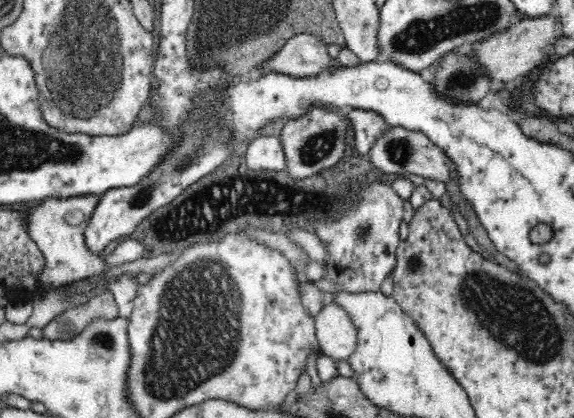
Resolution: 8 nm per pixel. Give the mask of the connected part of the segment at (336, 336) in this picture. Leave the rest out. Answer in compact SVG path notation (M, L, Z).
M335 299L316 315L317 338L324 355L350 361L359 343L359 329L351 314Z

